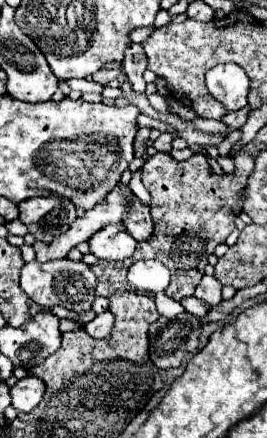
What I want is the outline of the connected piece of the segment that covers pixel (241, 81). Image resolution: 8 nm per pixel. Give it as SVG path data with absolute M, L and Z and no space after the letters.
M224 63L224 69L210 69L205 75L205 84L214 99L222 99L228 111L238 111L248 105L246 95L250 89L250 79L242 67L234 63Z

